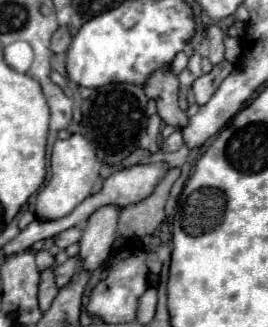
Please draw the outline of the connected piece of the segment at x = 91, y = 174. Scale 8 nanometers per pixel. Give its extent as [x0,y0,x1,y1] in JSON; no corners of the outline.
[36,134,98,220]

